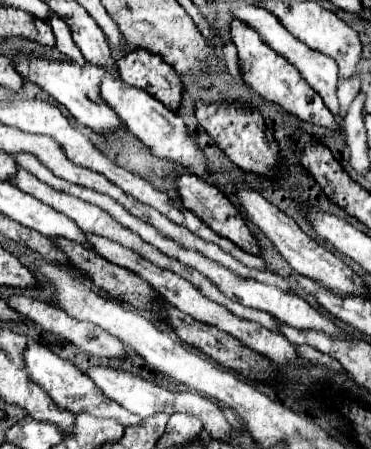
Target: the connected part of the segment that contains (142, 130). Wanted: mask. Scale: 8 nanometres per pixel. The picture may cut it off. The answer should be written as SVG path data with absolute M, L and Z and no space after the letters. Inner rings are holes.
M105 75L101 79L99 85L101 97L105 99L105 103L117 113L117 117L123 121L123 125L137 135L157 157L165 157L171 161L177 161L181 165L185 165L191 173L199 175L201 179L207 179L207 169L205 169L205 157L199 151L199 147L193 143L193 139L189 139L187 135L187 127L183 123L183 119L179 115L175 115L171 109L167 109L161 101L157 101L155 97L147 95L147 91L137 89L133 85L127 85L121 79L115 79L111 75Z

